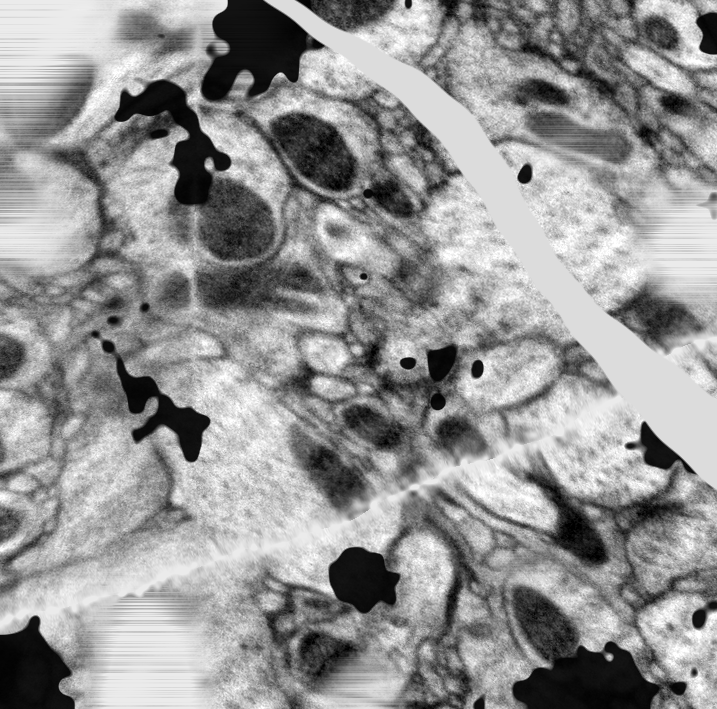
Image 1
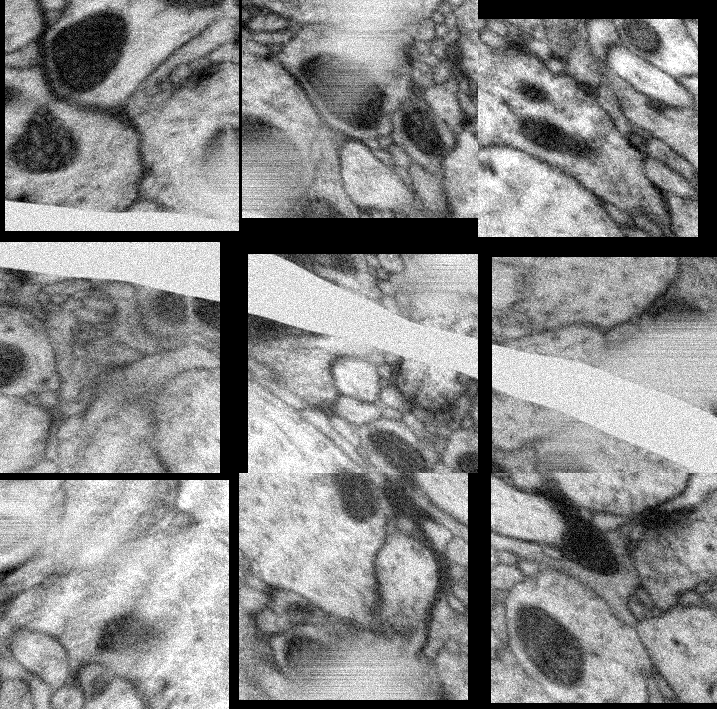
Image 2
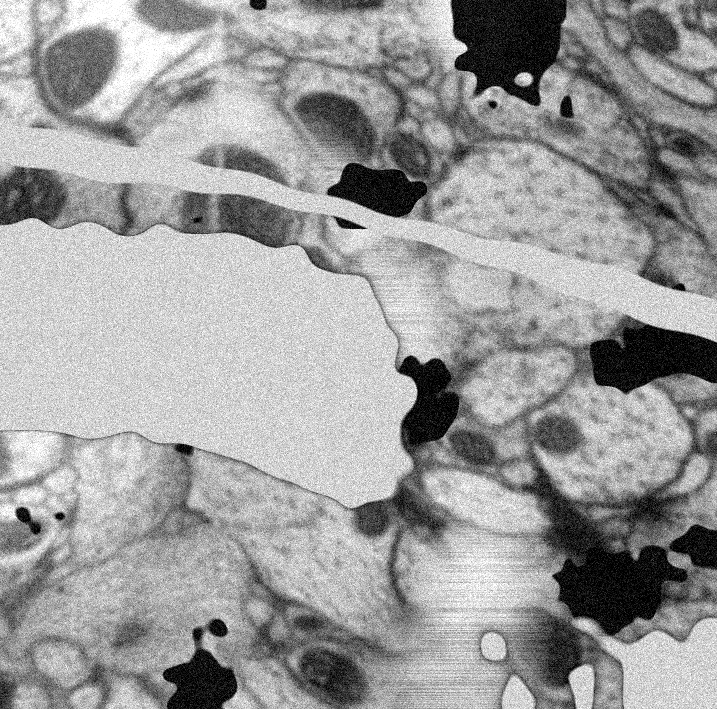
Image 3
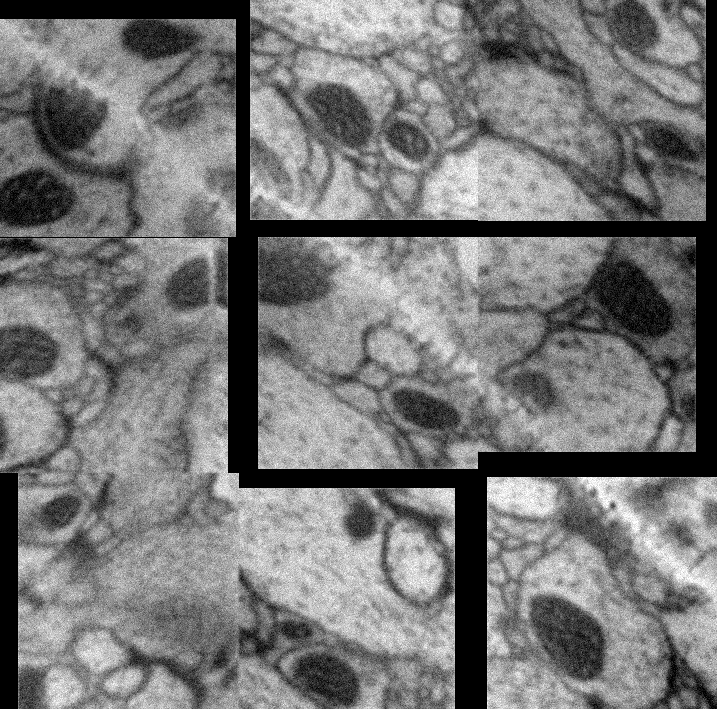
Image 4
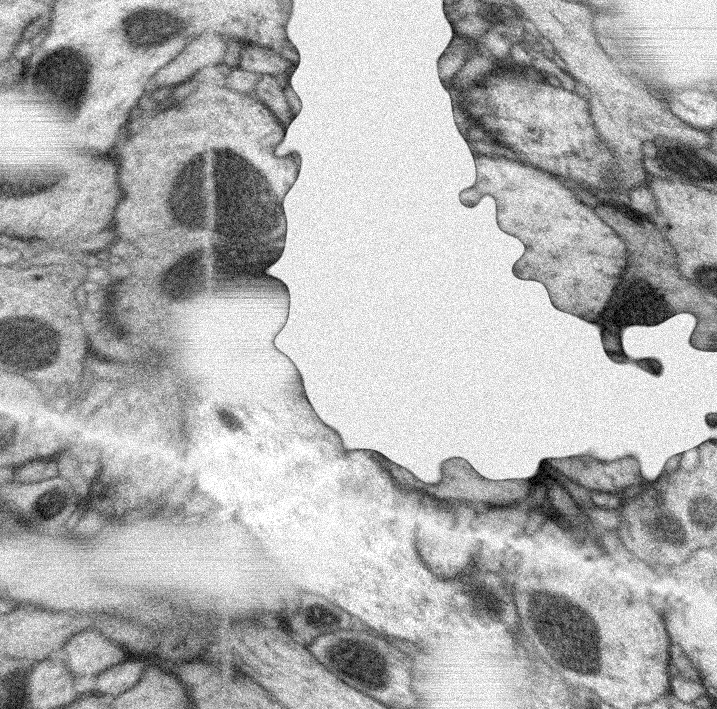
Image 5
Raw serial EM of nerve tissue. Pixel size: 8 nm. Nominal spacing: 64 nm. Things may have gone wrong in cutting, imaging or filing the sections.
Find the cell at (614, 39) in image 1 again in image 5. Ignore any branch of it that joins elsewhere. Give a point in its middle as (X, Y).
(704, 111)

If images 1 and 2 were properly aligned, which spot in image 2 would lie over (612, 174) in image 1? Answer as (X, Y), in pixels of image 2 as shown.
(598, 178)

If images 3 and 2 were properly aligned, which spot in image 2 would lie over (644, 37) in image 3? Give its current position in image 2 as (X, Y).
(629, 41)

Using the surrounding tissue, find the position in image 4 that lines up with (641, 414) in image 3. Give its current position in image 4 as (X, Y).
(616, 376)

